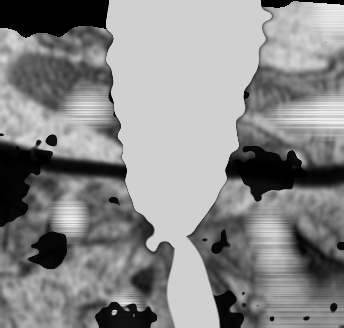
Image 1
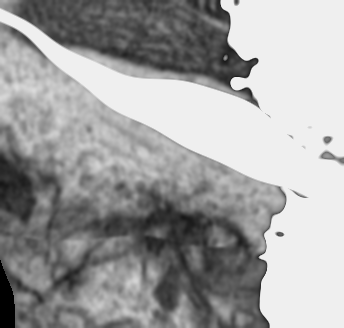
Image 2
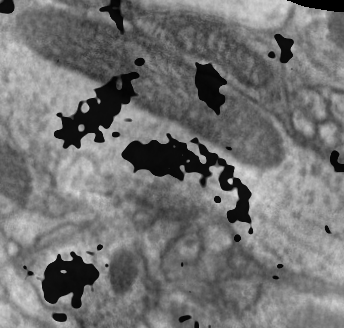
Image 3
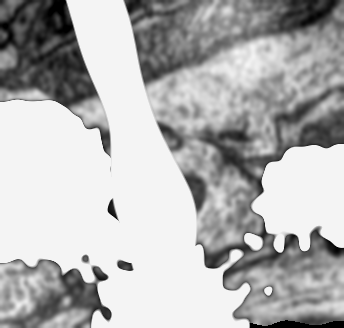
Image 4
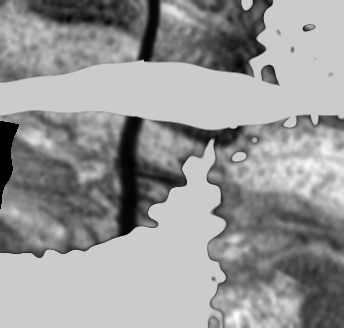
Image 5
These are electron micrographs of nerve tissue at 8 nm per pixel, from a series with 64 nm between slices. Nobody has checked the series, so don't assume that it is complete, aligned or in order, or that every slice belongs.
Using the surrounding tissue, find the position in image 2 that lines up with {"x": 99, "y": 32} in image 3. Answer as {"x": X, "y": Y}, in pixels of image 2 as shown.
{"x": 107, "y": 7}

